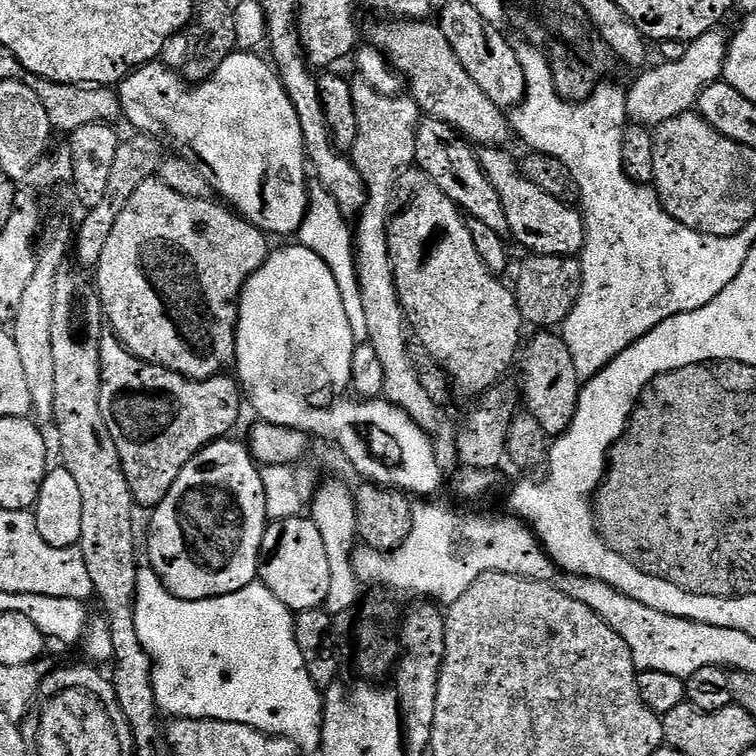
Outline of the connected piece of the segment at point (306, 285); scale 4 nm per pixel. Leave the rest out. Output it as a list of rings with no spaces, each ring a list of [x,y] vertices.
[[[292,242],[289,248],[280,248],[252,275],[251,279],[244,286],[244,292],[240,296],[238,305],[238,327],[236,329],[236,339],[238,347],[236,349],[235,363],[240,364],[240,376],[243,387],[252,395],[252,404],[256,407],[256,412],[260,415],[261,421],[287,428],[297,428],[300,432],[315,434],[320,436],[328,435],[330,439],[336,440],[335,447],[347,457],[347,463],[356,467],[364,475],[363,479],[368,482],[377,482],[386,486],[393,486],[405,490],[417,497],[428,496],[431,492],[436,492],[440,488],[440,483],[444,480],[444,472],[440,469],[440,460],[436,457],[436,448],[432,445],[433,438],[427,431],[416,424],[411,414],[405,412],[396,404],[391,404],[384,398],[368,398],[361,402],[359,399],[351,400],[344,396],[348,392],[347,384],[350,384],[350,365],[352,357],[356,355],[358,339],[356,332],[352,329],[353,317],[348,315],[348,307],[343,301],[343,291],[339,289],[334,273],[326,260],[320,257],[315,248],[304,248],[299,242]]]

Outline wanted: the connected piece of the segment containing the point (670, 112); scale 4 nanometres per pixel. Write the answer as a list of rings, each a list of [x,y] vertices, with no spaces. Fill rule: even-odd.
[[[713,30],[702,34],[687,45],[688,48],[677,60],[668,60],[665,64],[660,64],[657,68],[652,68],[649,72],[644,72],[636,80],[636,85],[628,92],[628,103],[634,109],[634,116],[646,126],[662,126],[670,118],[678,118],[684,112],[693,111],[699,105],[700,95],[724,75],[724,67],[728,62],[730,49],[730,36],[721,30]]]

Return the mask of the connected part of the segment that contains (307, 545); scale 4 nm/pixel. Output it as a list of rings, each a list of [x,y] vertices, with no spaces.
[[[299,514],[283,521],[278,528],[279,536],[271,549],[272,557],[267,557],[262,568],[263,583],[268,585],[272,592],[276,593],[283,604],[288,605],[293,613],[309,612],[312,608],[324,608],[329,603],[330,594],[330,567],[329,557],[326,555],[325,539],[322,532],[312,520],[311,515]]]

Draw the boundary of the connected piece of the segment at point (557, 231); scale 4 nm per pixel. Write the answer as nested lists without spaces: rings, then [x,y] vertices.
[[[488,150],[483,153],[483,166],[488,174],[492,184],[497,188],[503,203],[503,211],[506,213],[506,220],[512,223],[512,232],[525,244],[529,253],[537,256],[571,256],[579,257],[583,253],[584,245],[588,242],[588,226],[585,217],[582,215],[579,207],[571,208],[568,202],[565,202],[559,196],[552,196],[546,190],[529,180],[522,171],[519,163],[512,161],[512,156],[508,150]]]

